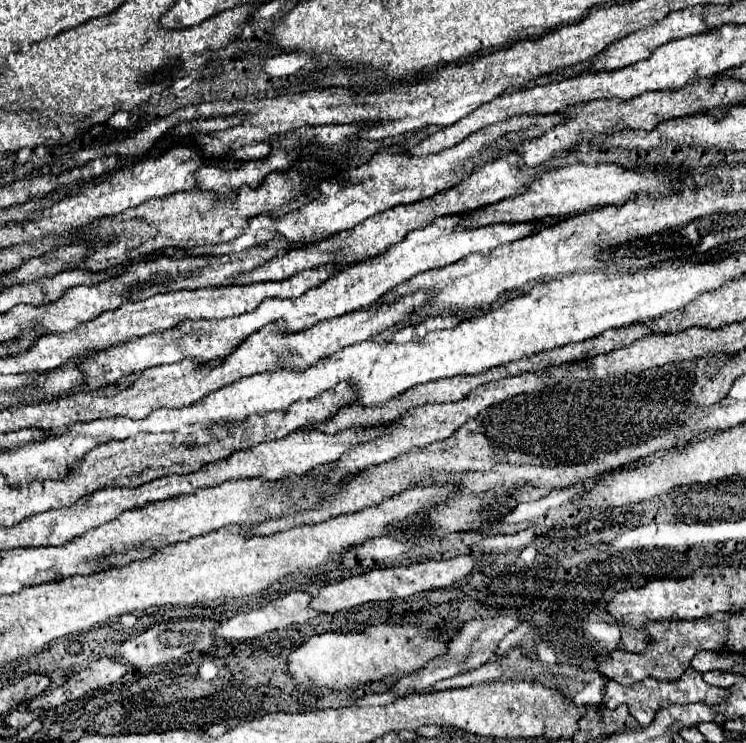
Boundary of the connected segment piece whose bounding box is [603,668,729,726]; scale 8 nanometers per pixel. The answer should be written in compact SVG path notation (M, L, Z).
M689 668L689 670L681 676L681 680L655 680L655 678L645 678L643 682L633 684L633 686L621 686L619 682L609 680L609 682L607 682L607 688L605 688L605 694L603 694L603 704L605 704L605 706L621 706L621 704L627 704L631 716L633 716L641 726L647 726L647 724L651 724L651 720L655 718L657 710L667 708L667 706L671 706L671 704L693 704L693 702L721 704L727 696L729 696L729 690L727 690L727 688L717 688L717 686L705 684L703 674L697 672L697 670L693 670L693 668Z

